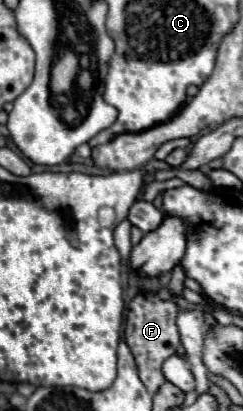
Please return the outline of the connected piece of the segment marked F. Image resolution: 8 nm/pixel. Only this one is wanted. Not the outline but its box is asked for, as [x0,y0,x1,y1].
[125,293,181,395]

